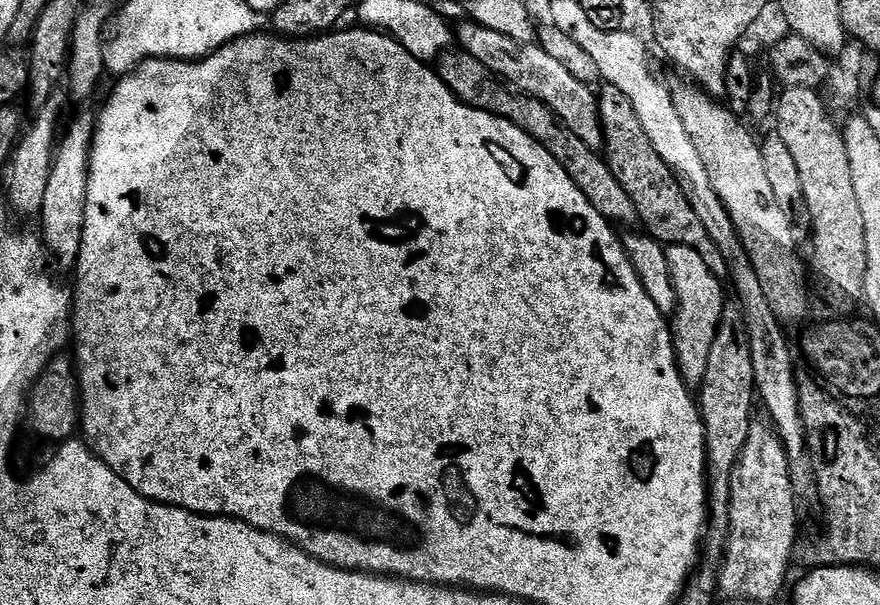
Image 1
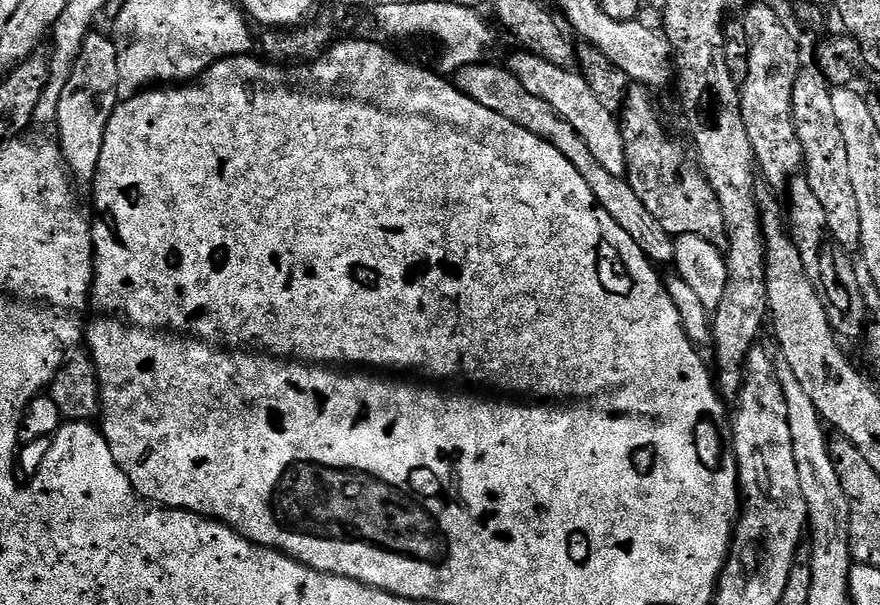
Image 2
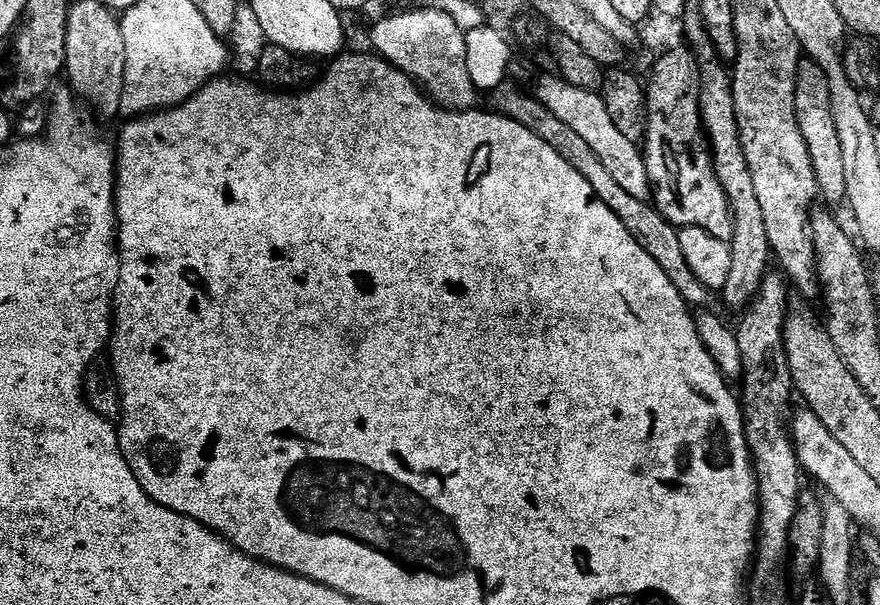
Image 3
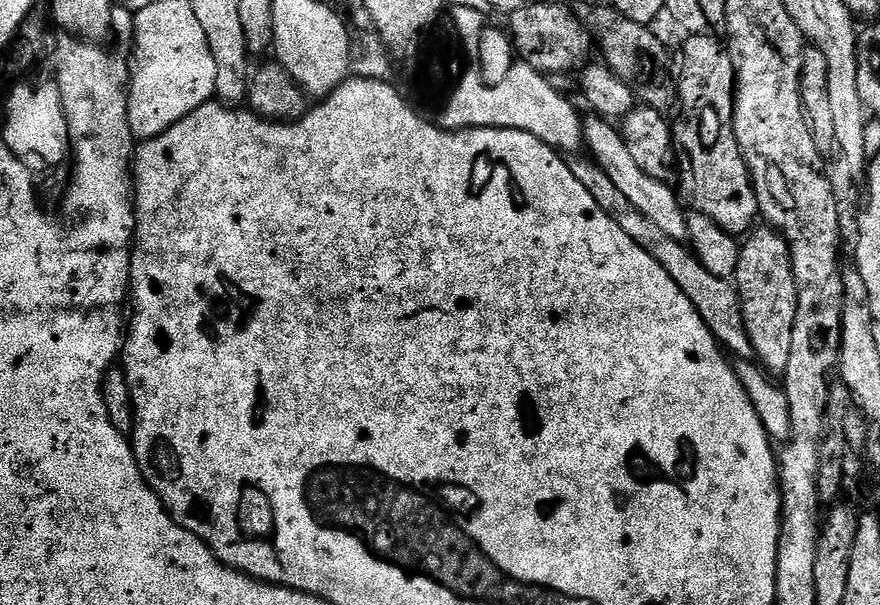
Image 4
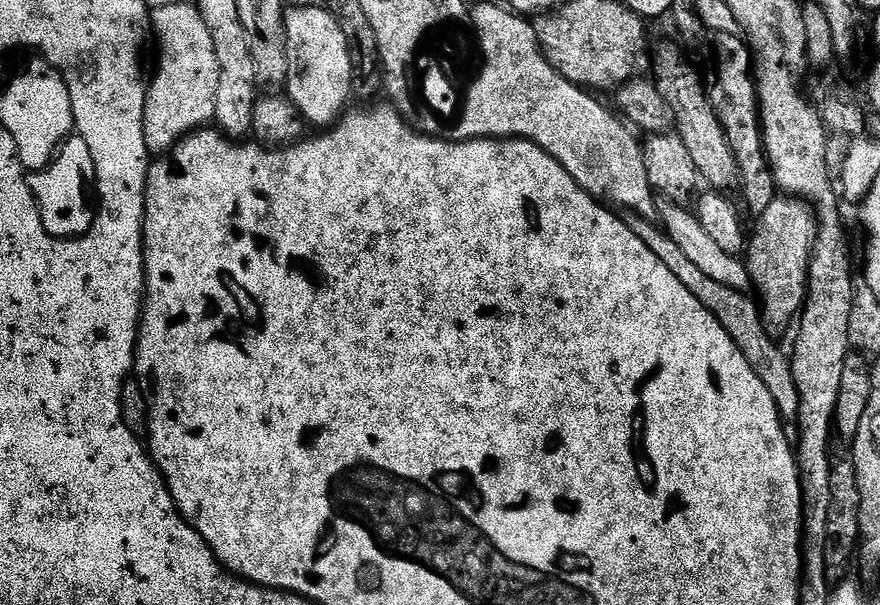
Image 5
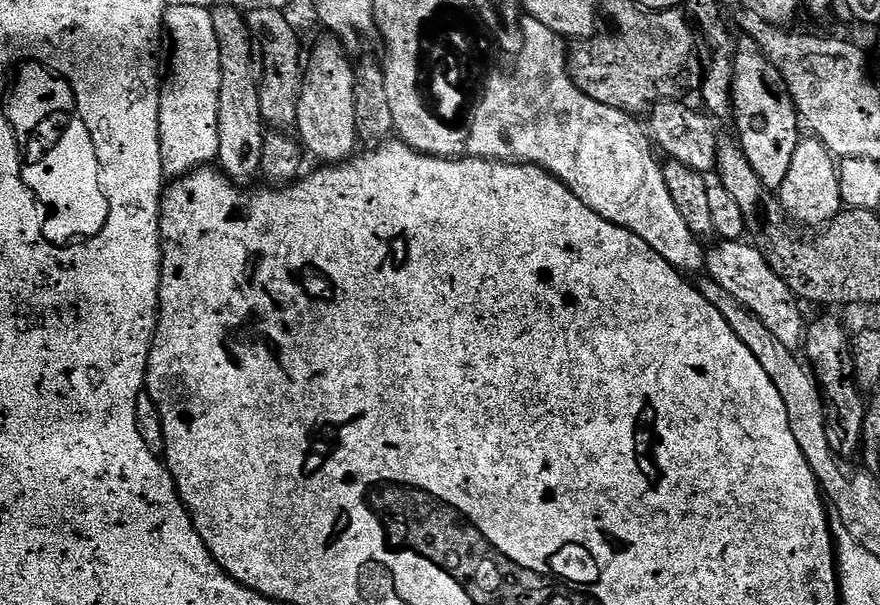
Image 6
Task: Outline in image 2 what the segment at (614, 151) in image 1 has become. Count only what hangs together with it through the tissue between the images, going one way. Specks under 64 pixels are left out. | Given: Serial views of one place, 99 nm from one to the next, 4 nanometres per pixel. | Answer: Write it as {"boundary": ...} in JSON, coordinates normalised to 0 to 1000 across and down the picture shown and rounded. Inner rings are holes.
{"boundary":[[[719,137],[714,147],[714,160],[702,187],[707,235],[711,241],[711,296],[714,306],[725,321],[725,329],[748,365],[748,374],[765,393],[780,387],[793,387],[802,393],[807,407],[826,412],[825,367],[820,367],[820,340],[805,306],[799,284],[789,276],[788,266],[777,253],[777,245],[768,231],[759,226],[757,213],[750,207],[750,192],[741,174],[738,147],[731,139]]]}

